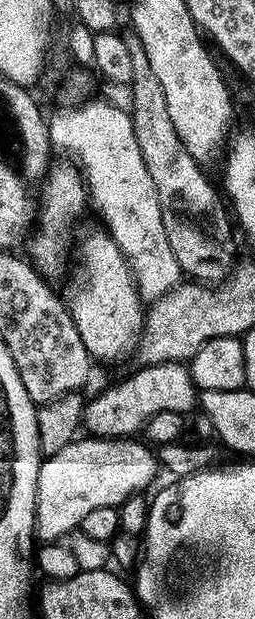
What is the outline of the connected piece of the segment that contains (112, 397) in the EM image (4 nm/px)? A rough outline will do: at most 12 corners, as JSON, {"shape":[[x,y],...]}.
{"shape":[[181,360],[145,364],[89,403],[94,438],[136,435],[155,412],[185,416],[199,387]]}

